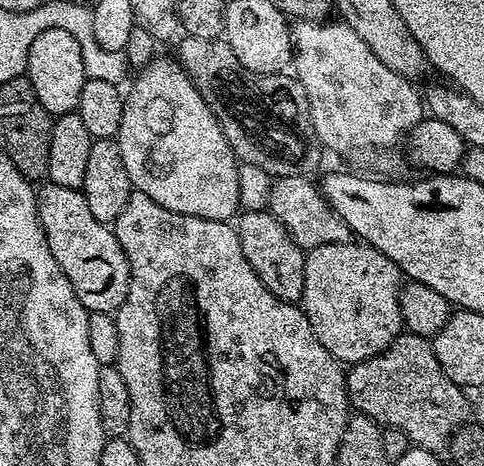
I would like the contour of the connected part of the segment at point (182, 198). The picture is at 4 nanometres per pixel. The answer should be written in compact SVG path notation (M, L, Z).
M156 55L136 73L139 74L136 75L135 82L133 77L130 82L131 90L126 90L123 99L123 114L117 138L121 159L125 163L125 171L129 171L132 186L138 192L149 195L153 203L169 207L169 211L201 219L230 222L241 209L240 162L229 147L229 139L225 139L225 131L221 131L221 123L217 123L209 103L201 99L201 91L197 91L197 87L174 56Z

